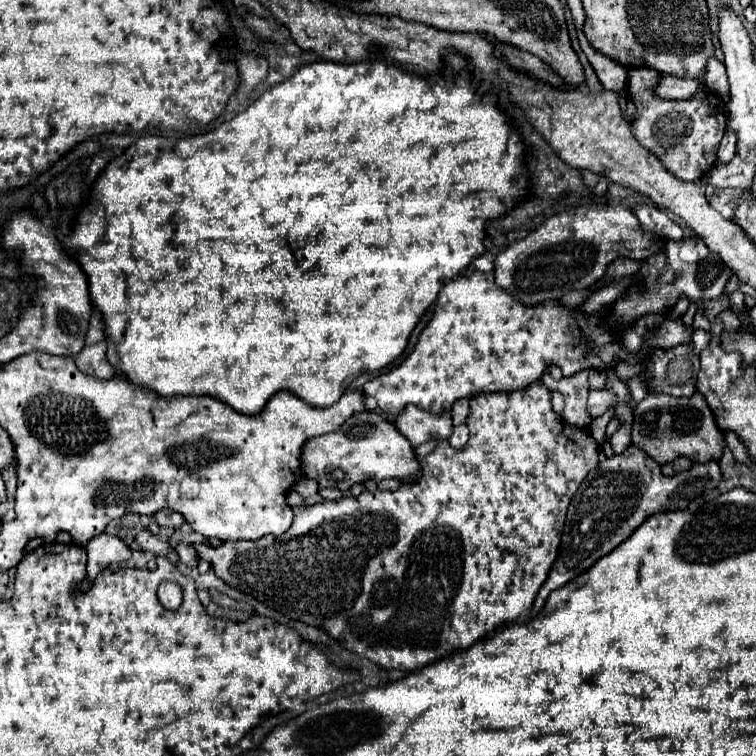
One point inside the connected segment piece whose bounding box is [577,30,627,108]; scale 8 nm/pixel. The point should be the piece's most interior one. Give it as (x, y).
(613, 76)

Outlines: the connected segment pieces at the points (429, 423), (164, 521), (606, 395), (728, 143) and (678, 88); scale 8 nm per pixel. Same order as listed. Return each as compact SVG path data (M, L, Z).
M407 406L397 416L397 428L401 434L413 444L413 448L421 446L423 442L435 438L435 440L447 440L453 432L453 422L449 414L431 414L417 406Z
M159 510L157 514L155 514L155 522L159 524L159 526L167 526L167 528L181 528L181 524L183 524L183 516L181 514L177 514L177 512L173 512L173 510Z
M591 390L589 392L589 416L601 416L611 404L617 402L617 396L611 390Z
M729 128L729 130L725 132L725 136L723 136L721 144L719 144L717 158L719 158L721 162L729 162L729 160L733 160L733 154L735 154L735 144L737 144L737 136L735 136L735 134L733 134L733 130Z
M661 76L661 84L657 84L657 94L665 98L689 98L693 92L697 92L701 86L699 80L693 78L673 78L673 76Z

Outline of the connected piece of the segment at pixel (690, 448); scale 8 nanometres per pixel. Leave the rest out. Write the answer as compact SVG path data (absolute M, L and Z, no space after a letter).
M695 392L691 398L673 398L669 394L647 394L633 408L633 428L631 444L645 450L657 464L671 464L685 456L691 462L719 462L725 448L725 436L717 428L711 408L705 398Z

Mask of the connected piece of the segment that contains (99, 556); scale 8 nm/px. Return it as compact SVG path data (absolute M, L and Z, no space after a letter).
M105 532L95 536L91 542L87 542L85 550L89 554L89 562L87 562L87 576L89 578L95 578L109 564L125 562L131 556L129 546L125 546L117 536L111 536Z

